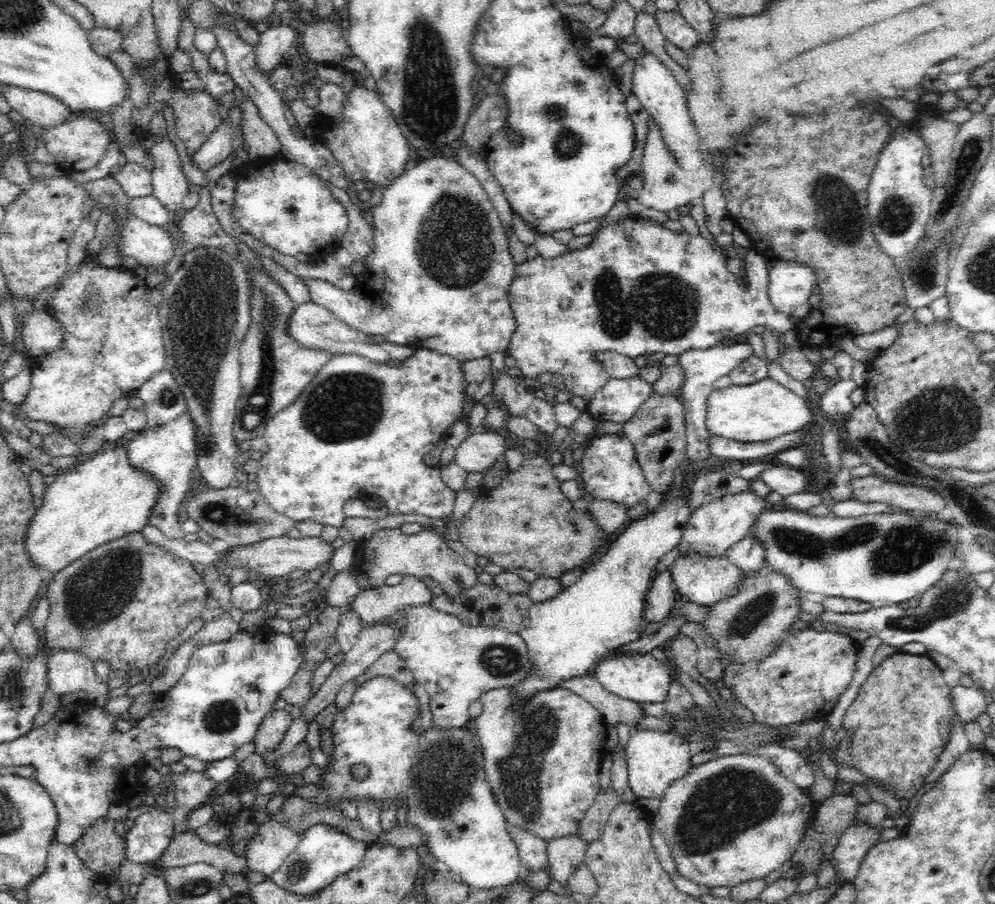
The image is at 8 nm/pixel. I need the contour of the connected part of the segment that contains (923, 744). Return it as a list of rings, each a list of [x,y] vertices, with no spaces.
[[[900,652],[890,656],[870,672],[869,680],[862,684],[858,697],[843,718],[844,730],[852,732],[849,747],[852,767],[871,780],[884,784],[892,794],[899,795],[910,788],[921,793],[925,778],[948,744],[955,710],[951,707],[951,688],[947,686],[942,671],[925,655]]]

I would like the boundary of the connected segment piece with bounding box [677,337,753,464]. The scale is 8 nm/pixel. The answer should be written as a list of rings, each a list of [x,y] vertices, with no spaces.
[[[745,337],[736,342],[716,343],[712,348],[686,351],[678,355],[677,365],[681,366],[683,370],[683,381],[678,395],[683,402],[684,423],[687,434],[685,460],[688,464],[708,460],[712,456],[710,449],[708,449],[709,430],[705,425],[705,418],[707,399],[713,391],[714,382],[720,376],[726,376],[726,374],[732,372],[742,361],[752,355],[752,347]]]

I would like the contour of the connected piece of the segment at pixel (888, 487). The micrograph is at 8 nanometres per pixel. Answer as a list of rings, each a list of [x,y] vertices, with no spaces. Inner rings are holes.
[[[878,474],[849,480],[853,499],[860,502],[883,502],[896,510],[944,513],[943,496],[931,488],[885,481]]]

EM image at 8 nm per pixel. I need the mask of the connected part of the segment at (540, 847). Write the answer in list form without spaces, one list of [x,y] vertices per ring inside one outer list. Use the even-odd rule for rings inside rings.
[[[509,826],[509,833],[516,843],[521,866],[525,871],[537,871],[547,866],[547,842],[519,826]]]

